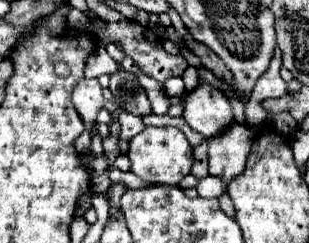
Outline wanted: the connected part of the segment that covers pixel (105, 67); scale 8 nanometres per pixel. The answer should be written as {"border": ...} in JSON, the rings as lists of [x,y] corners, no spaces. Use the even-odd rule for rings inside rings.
{"border":[[[98,46],[88,58],[84,74],[86,74],[86,78],[98,78],[102,74],[114,74],[116,70],[118,70],[118,64],[108,56],[106,48]]]}

